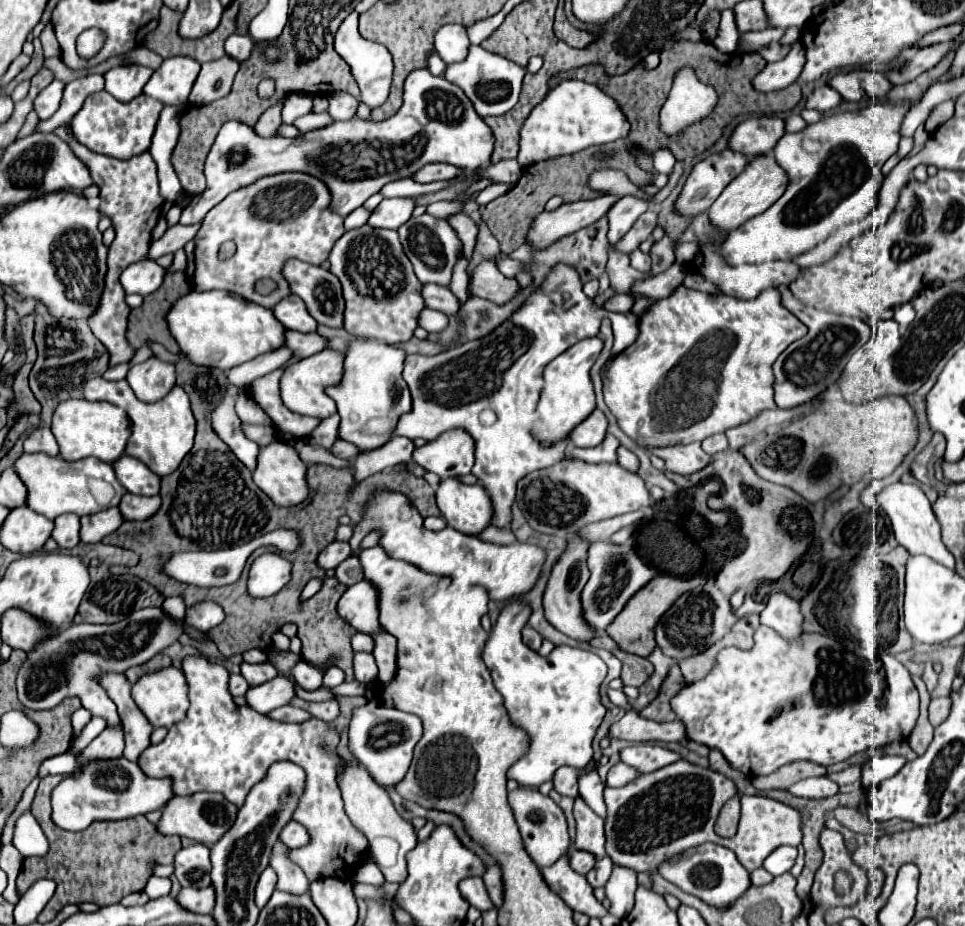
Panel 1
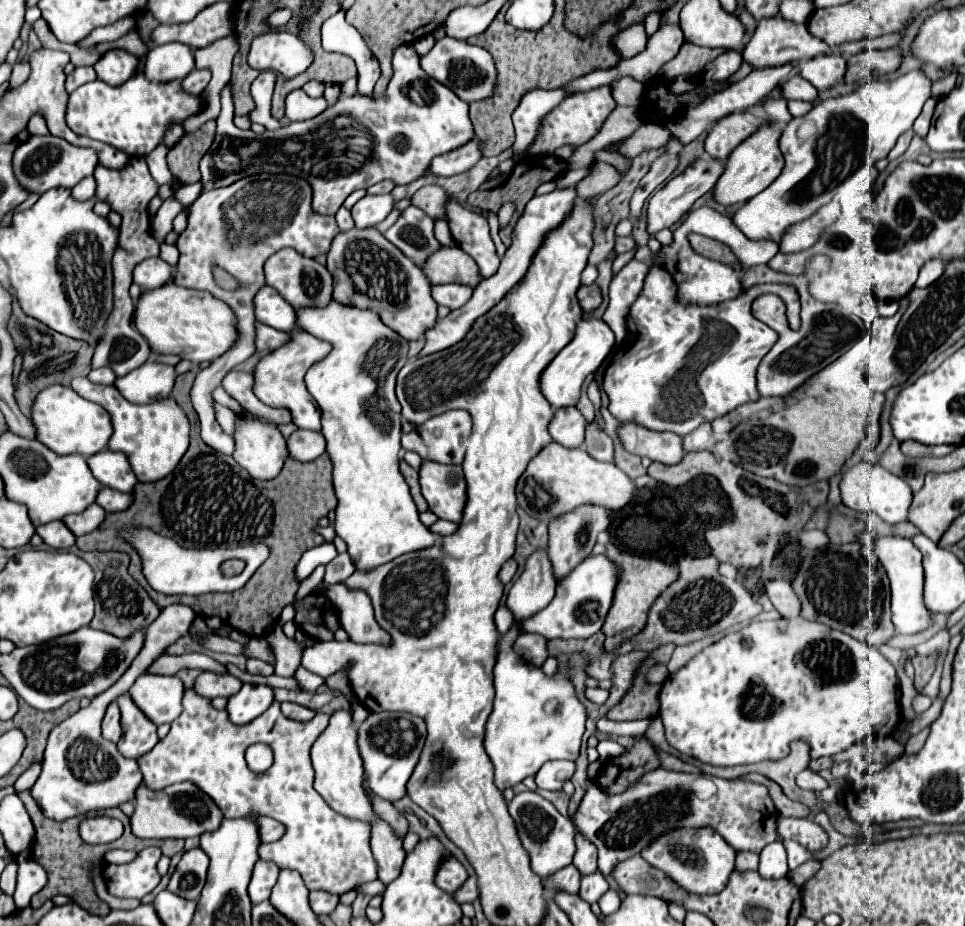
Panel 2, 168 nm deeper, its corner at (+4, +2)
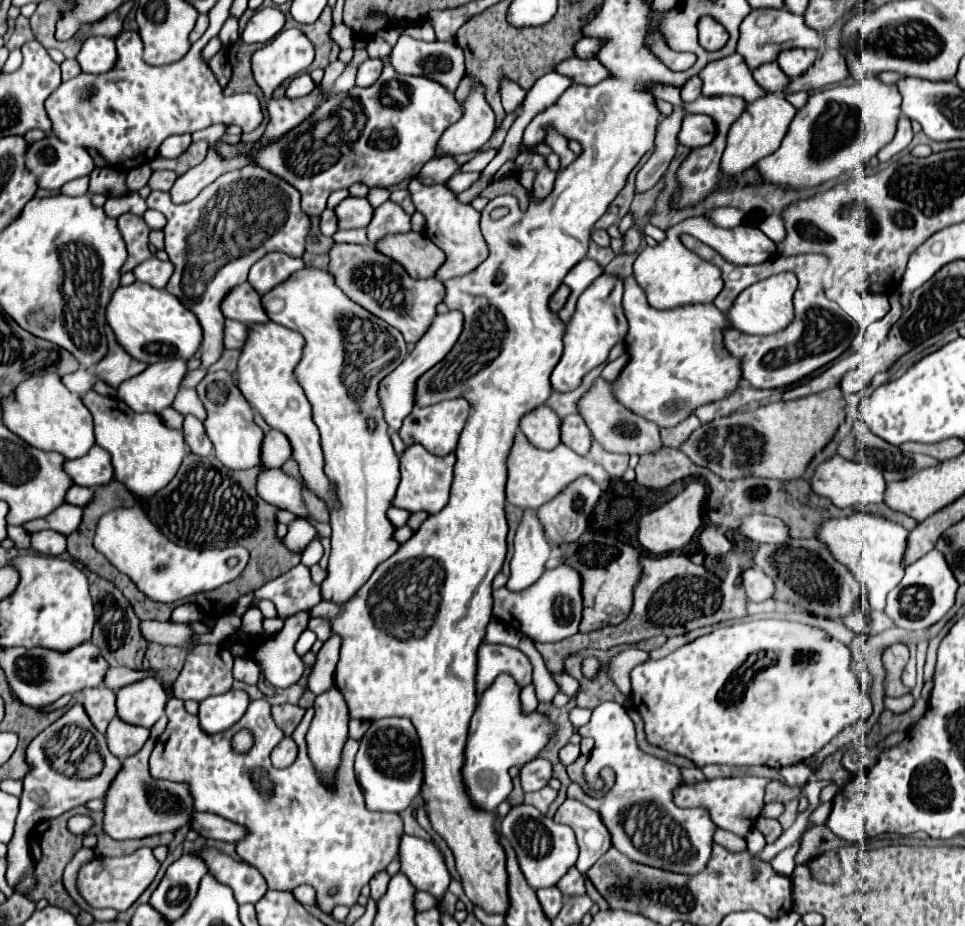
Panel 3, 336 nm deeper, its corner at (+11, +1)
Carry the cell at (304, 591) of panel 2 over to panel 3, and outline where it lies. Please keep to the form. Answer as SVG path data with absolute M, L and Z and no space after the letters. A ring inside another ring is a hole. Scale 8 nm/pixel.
M317 535L306 547L301 556L301 563L307 567L317 564L324 554L323 546Z

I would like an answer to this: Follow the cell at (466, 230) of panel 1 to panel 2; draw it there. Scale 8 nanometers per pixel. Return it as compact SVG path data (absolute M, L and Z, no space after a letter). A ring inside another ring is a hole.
M423 186L411 196L411 204L425 210L431 218L443 218L445 220L445 200L447 192L441 186Z

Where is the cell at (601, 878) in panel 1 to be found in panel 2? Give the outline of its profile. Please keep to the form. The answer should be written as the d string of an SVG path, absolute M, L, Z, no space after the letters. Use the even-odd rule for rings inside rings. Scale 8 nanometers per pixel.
M593 872L593 874L585 876L585 878L581 878L581 888L579 888L577 894L581 896L581 900L593 904L593 902L597 902L607 890L609 890L609 886L607 886L605 876L603 876L601 872Z

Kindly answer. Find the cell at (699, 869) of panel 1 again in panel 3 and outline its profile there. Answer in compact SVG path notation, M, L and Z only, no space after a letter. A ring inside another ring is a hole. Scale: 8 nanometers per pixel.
M602 703L578 733L596 741L588 763L600 765L600 769L612 767L616 783L602 797L592 797L580 785L570 785L568 797L602 813L602 821L614 837L614 847L632 861L688 877L704 871L712 855L716 825L702 809L678 809L672 803L672 789L682 783L680 769L638 747L634 723L626 709L618 703Z

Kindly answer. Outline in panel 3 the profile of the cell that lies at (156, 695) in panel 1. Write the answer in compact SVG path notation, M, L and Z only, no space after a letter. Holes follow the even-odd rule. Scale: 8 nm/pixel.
M148 677L116 691L116 713L122 721L152 727L166 707L166 689L156 677Z

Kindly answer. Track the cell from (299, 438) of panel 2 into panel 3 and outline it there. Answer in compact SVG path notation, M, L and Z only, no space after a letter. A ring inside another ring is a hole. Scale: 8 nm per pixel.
M270 431L262 443L262 463L266 467L282 467L288 459L292 459L292 447L288 437L280 431Z

